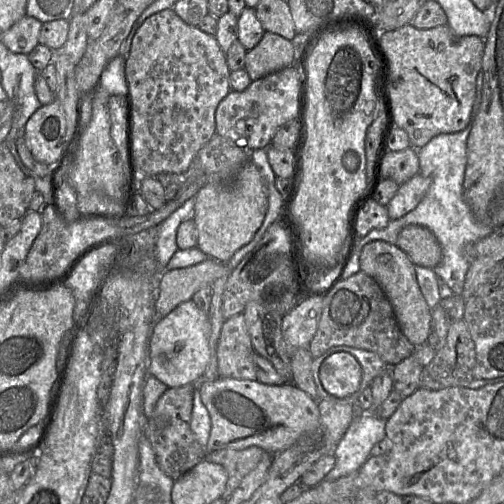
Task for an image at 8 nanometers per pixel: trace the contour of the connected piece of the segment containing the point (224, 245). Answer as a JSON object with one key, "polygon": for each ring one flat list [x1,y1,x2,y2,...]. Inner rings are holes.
{"polygon":[[248,161,236,177,229,183,205,184,195,196,193,220,195,222,198,241,197,247,210,258,228,263,234,253,251,241,261,227,268,208,267,188,263,178,251,161]]}

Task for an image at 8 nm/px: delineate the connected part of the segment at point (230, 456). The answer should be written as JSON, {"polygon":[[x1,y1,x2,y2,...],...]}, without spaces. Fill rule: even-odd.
{"polygon":[[250,446,245,449,226,448,207,452,205,460,220,464,227,470,228,480,222,497,228,499,242,479,256,468,266,454,267,451,258,446]]}

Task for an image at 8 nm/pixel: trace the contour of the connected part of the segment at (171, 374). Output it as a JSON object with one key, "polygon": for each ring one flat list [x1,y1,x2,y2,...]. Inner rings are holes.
{"polygon":[[192,299,179,304,168,315,158,319,152,329,147,352,147,374,152,374,168,388,192,384,194,390,199,389,201,377,204,375,211,356,210,331,208,314,200,310]]}

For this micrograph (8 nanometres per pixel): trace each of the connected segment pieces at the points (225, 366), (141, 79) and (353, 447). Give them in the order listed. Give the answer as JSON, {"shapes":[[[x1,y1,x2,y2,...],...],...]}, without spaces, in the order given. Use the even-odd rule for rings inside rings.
{"shapes":[[[243,313,225,320,216,354,220,377,257,380,254,349]],[[173,8,162,10,149,16,137,29,132,45,125,59,125,77,128,85,128,93,132,100,133,110,133,157,134,167,140,176,156,177,161,173,185,173,198,151,216,134,215,114,219,103,231,91,230,69,226,62,225,53,220,48,216,36,206,34,197,26,186,24,173,10]],[[360,411,356,413,345,435,334,450,336,462,324,480,335,481,358,470,370,457,373,446,386,438,385,425,386,419,377,417,374,412]]]}

